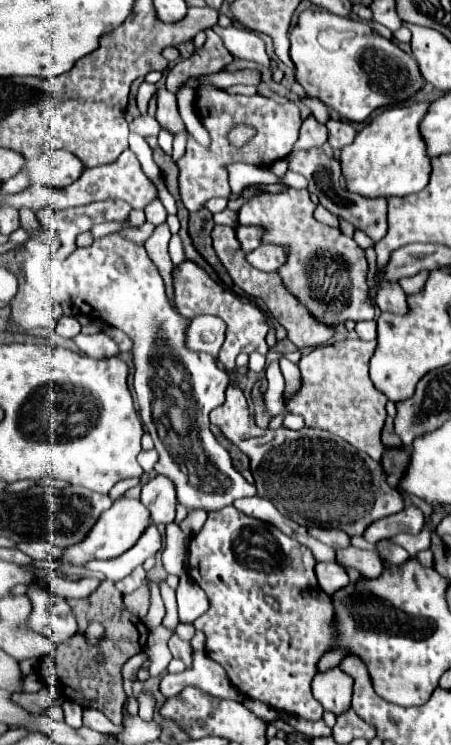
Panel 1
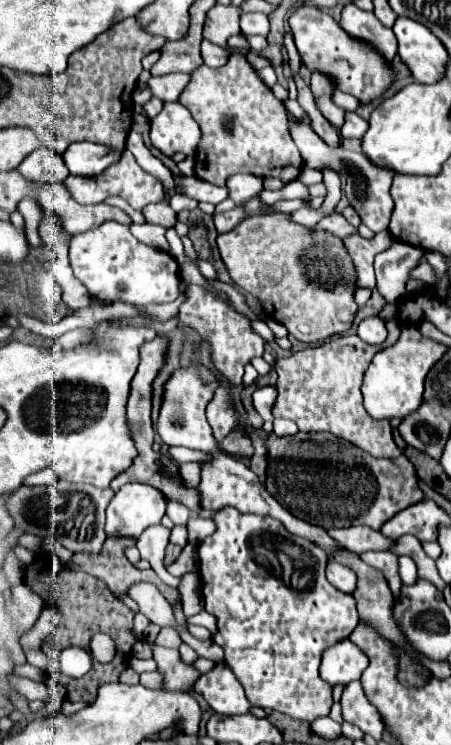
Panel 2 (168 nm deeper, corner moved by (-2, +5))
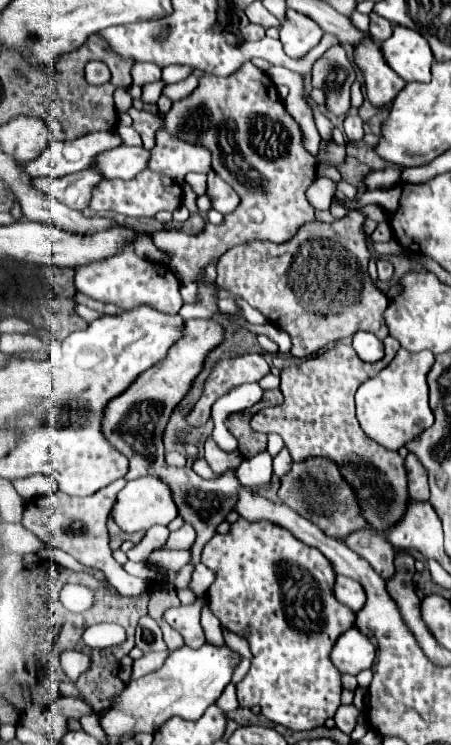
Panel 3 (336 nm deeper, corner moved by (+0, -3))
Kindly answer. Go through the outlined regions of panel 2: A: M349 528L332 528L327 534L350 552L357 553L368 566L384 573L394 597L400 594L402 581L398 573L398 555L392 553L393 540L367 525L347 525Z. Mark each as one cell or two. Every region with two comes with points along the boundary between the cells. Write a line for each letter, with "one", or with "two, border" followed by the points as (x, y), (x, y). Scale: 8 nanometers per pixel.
A: two, border (390, 550), (367, 550), (358, 554)

